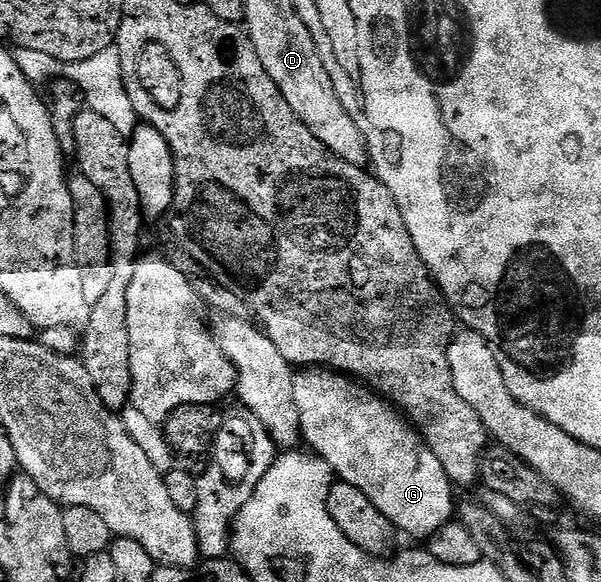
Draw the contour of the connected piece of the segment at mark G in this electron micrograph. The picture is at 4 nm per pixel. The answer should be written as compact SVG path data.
M320 365L297 370L295 376L295 401L305 442L308 441L307 446L331 465L343 482L362 489L362 493L366 493L366 497L370 497L370 501L374 501L374 505L378 505L378 509L382 509L401 532L430 537L442 529L442 525L453 522L458 511L458 499L452 496L452 479L446 469L442 469L442 461L434 457L419 431L393 404L365 384Z

